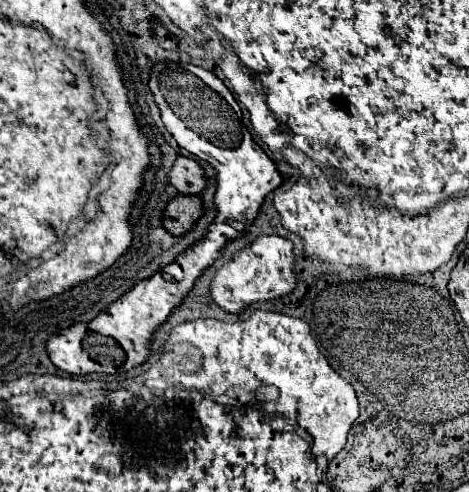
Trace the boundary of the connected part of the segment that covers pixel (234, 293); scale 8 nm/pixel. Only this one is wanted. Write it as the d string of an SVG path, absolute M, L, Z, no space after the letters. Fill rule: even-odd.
M277 234L257 236L253 244L235 252L233 258L215 272L209 284L209 292L215 304L219 304L223 310L239 314L247 304L289 294L295 288L293 260L295 256L291 256L291 242L287 238Z

